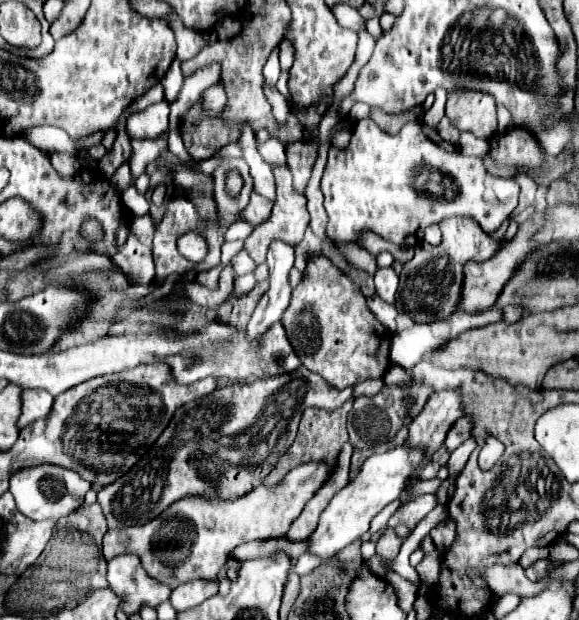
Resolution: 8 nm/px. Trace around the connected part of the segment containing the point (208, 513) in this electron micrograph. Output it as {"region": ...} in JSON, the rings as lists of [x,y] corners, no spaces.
{"region":[[[308,462],[292,468],[282,484],[274,488],[260,484],[236,500],[212,500],[204,496],[180,498],[144,526],[110,528],[102,540],[102,554],[106,560],[110,560],[118,554],[134,552],[138,554],[142,568],[162,582],[216,578],[218,572],[226,566],[228,554],[238,544],[284,536],[290,524],[300,516],[306,502],[326,482],[328,474],[330,468],[326,462]]]}

